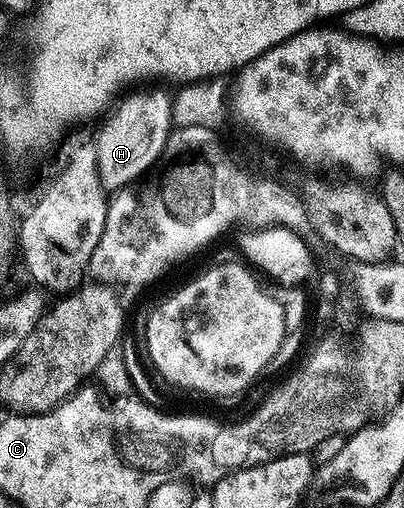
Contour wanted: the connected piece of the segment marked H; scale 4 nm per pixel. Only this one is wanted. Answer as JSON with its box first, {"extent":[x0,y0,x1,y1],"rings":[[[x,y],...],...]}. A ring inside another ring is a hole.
{"extent":[94,90,173,192],"rings":[[[141,90],[127,95],[115,108],[113,106],[110,109],[106,115],[108,118],[94,141],[99,180],[107,192],[116,192],[132,185],[144,177],[159,161],[173,129],[171,99],[172,95],[166,94],[163,90]]]}

